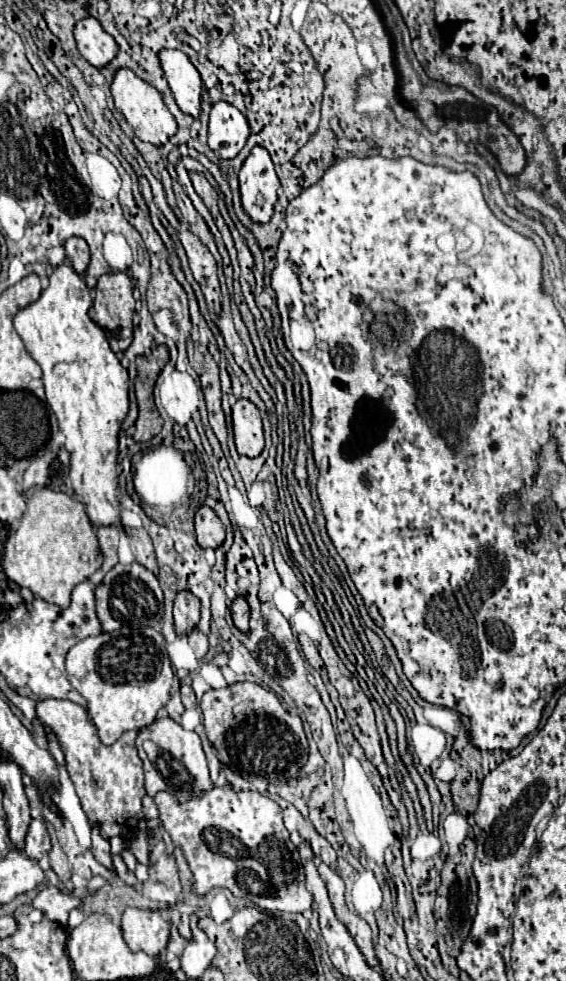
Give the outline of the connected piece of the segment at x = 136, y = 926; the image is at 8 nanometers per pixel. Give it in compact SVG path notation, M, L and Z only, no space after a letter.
M129 907L123 913L121 929L131 951L143 951L157 957L167 949L171 923L165 921L157 911Z

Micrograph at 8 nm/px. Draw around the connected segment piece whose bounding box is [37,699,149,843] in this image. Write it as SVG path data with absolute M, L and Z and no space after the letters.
M45 699L37 703L37 717L45 723L59 739L59 745L65 753L67 771L75 785L75 791L81 799L83 811L91 827L99 827L103 839L121 837L125 843L133 841L141 831L139 823L149 821L141 809L141 799L145 797L143 789L143 763L137 755L135 737L139 729L123 733L113 745L103 745L97 737L97 727L93 725L85 707L71 701Z

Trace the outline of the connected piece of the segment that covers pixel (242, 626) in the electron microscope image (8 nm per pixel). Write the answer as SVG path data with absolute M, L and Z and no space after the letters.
M243 597L235 599L231 605L231 615L233 615L233 623L241 633L249 633L249 605Z

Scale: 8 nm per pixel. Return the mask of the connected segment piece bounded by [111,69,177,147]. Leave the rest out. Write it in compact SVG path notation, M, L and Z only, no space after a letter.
M119 69L115 73L115 79L113 79L113 85L111 85L111 91L113 91L113 99L115 99L115 107L125 115L127 123L133 127L135 135L145 141L145 143L151 143L155 147L161 147L165 145L175 133L177 133L177 121L175 117L171 115L171 111L167 109L165 101L163 101L163 95L149 83L145 83L143 79L139 79L133 71L129 69Z

